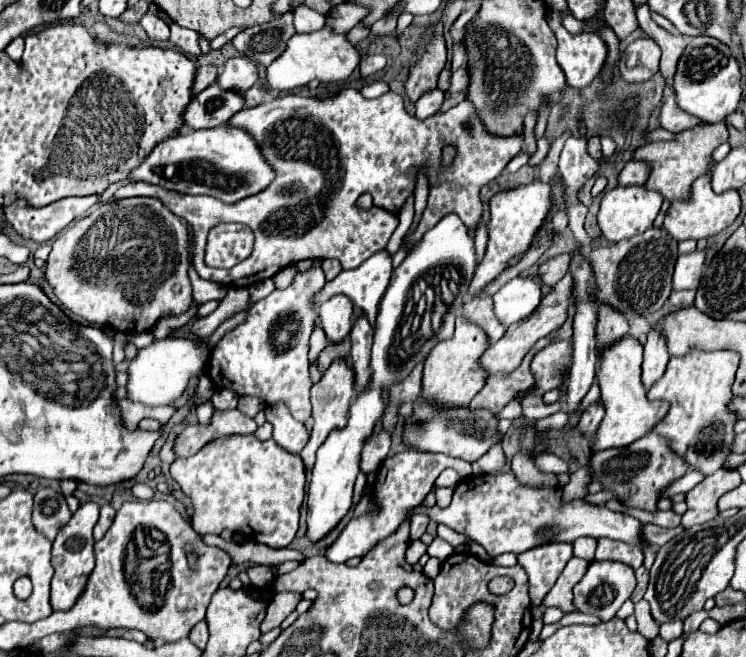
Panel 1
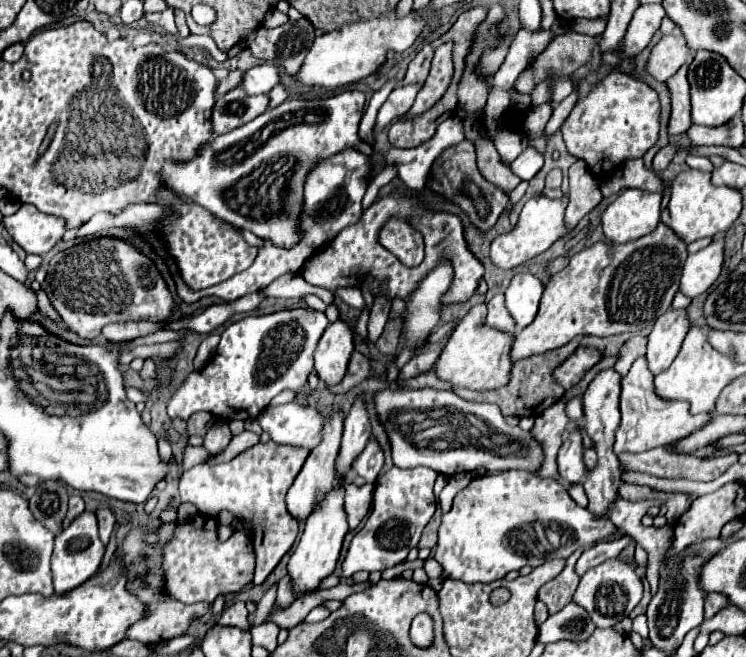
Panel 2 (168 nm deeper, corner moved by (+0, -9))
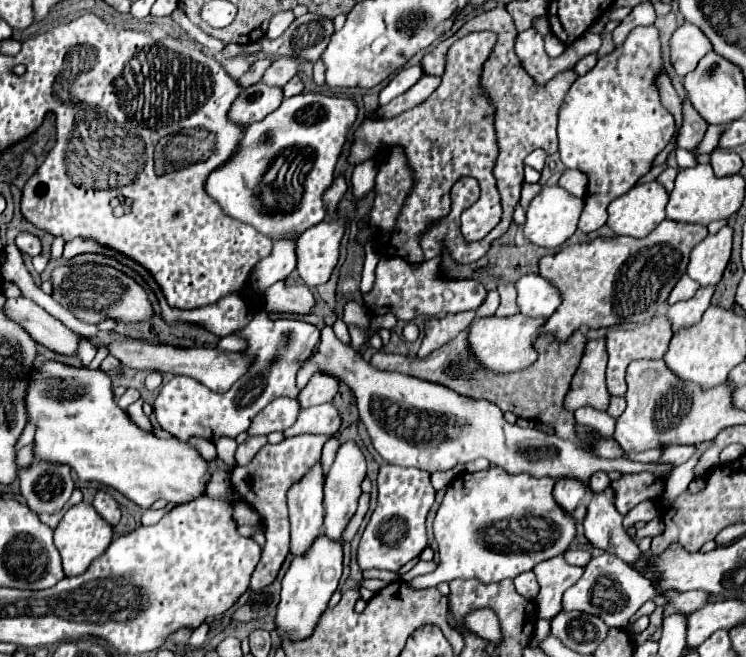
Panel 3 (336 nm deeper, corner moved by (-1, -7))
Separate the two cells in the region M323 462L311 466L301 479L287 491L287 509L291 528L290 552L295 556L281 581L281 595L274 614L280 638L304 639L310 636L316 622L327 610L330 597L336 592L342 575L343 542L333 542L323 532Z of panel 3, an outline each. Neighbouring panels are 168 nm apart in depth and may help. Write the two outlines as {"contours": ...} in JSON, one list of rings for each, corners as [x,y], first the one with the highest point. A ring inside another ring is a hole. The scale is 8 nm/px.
{"contours":[[[[319,460],[287,491],[287,509],[291,528],[290,552],[294,556],[306,554],[314,539],[323,532],[324,484],[323,462]]],[[[321,532],[306,554],[295,556],[281,581],[281,595],[278,608],[274,614],[275,627],[280,638],[290,636],[292,639],[304,639],[310,636],[316,622],[327,610],[330,597],[336,592],[338,580],[342,575],[343,542],[333,542]]]]}

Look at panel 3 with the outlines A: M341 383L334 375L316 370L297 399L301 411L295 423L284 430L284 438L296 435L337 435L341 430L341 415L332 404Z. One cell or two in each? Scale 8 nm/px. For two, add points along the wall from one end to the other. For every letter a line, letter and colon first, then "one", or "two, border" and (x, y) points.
A: two, border (331, 402), (323, 402), (301, 408)

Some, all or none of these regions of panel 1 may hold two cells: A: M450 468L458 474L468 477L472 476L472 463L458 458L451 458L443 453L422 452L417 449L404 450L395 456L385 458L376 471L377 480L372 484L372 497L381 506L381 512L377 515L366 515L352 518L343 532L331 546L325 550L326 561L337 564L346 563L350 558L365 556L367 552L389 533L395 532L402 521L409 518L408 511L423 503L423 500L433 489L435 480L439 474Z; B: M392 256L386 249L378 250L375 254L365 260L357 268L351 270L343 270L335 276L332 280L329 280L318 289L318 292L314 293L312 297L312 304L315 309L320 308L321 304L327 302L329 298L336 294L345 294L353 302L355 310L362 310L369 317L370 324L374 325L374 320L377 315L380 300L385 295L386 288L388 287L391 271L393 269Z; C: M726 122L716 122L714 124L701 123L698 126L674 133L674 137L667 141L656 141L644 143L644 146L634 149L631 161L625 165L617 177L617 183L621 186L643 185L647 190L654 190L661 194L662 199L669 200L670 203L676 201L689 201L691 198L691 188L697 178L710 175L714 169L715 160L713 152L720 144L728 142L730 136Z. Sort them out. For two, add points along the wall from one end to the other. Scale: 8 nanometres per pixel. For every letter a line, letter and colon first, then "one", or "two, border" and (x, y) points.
A: one
B: one
C: two, border (631, 161), (643, 161), (648, 167), (647, 177), (641, 184)

